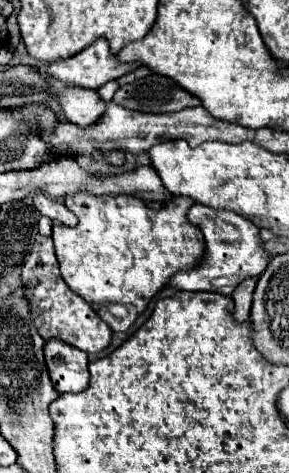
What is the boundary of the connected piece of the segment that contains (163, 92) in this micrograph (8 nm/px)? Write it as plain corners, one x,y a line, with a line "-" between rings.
151,74
121,86
113,102
139,112
177,112
187,106
199,106
199,100
165,76

